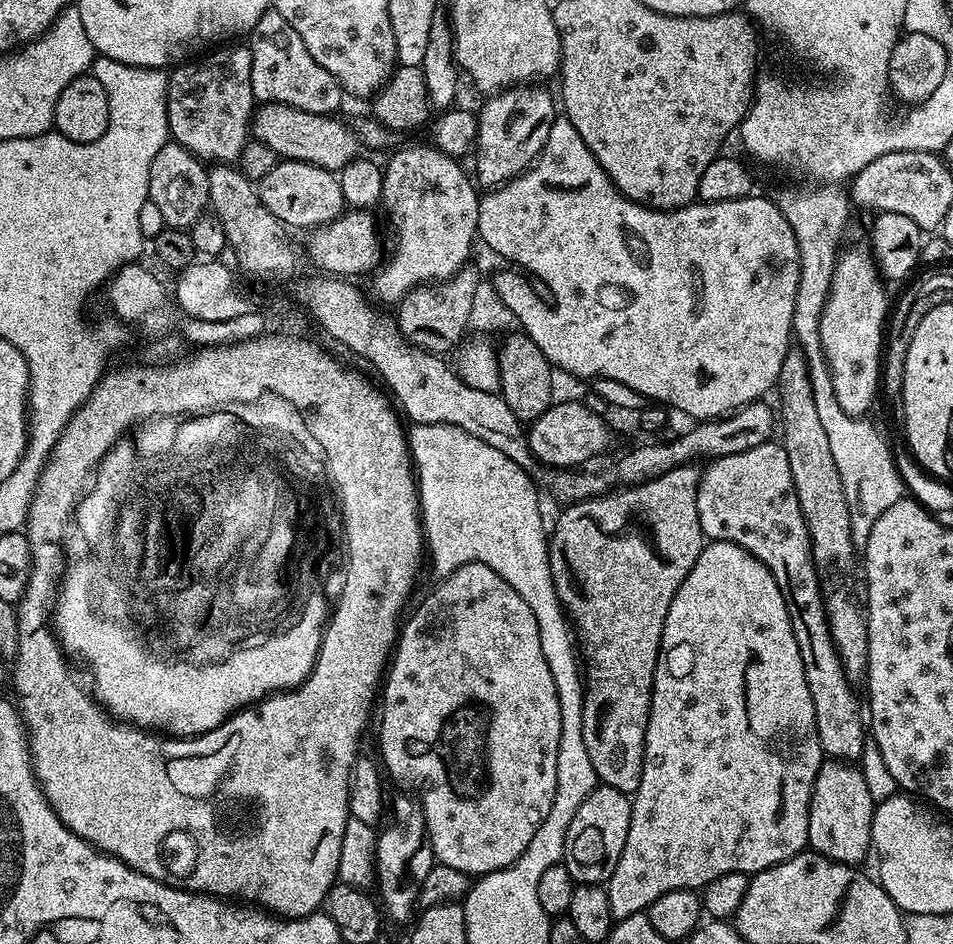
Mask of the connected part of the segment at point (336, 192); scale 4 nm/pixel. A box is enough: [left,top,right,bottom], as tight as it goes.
[258,160,346,229]

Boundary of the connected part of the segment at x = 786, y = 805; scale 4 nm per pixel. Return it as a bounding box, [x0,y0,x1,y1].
[606,540,824,921]

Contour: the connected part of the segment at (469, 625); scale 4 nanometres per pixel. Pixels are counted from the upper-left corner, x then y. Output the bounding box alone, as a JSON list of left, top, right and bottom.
[380,564,562,878]

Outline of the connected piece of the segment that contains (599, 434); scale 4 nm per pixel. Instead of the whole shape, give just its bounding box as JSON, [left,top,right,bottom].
[526,399,614,470]

